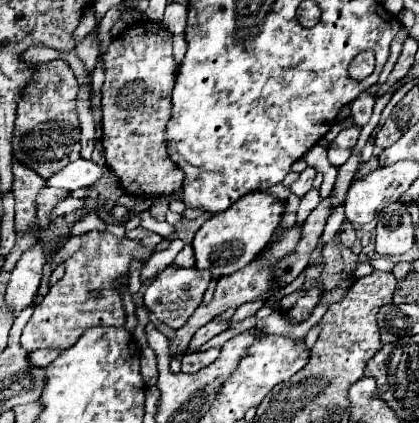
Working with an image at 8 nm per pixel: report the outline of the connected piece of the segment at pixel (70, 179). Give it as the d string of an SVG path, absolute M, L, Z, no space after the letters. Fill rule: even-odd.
M77 159L73 163L69 163L65 169L61 169L61 173L55 173L53 177L49 177L47 185L49 187L61 187L65 191L75 191L75 189L89 187L89 185L97 183L105 173L107 173L105 165Z

